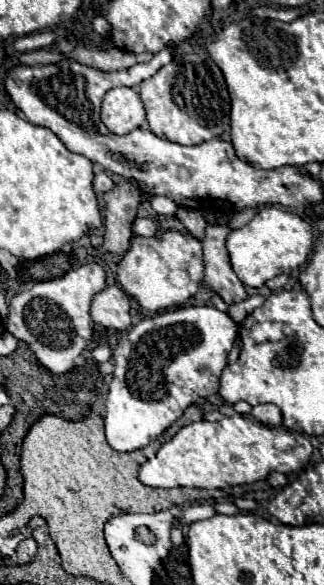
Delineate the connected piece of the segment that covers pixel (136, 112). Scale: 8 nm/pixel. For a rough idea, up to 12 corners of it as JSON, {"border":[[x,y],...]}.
{"border":[[129,87],[103,97],[101,121],[125,135],[145,121],[139,95]]}

